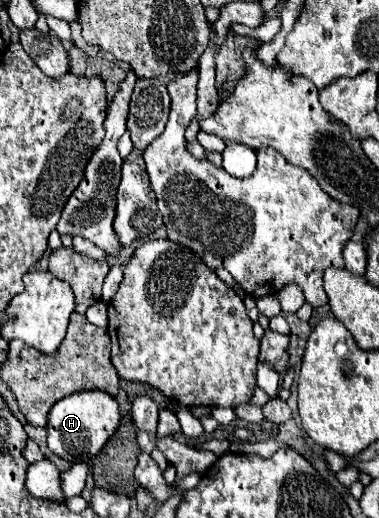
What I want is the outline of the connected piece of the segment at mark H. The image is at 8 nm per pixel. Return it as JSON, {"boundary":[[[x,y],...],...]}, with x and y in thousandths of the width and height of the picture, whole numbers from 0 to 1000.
{"boundary":[[[232,753],[232,757],[185,761],[153,772],[127,799],[127,822],[121,822],[127,865],[148,880],[179,892],[232,892],[232,884],[264,873],[264,865],[285,853],[296,834],[306,834],[311,819],[317,819],[311,776],[280,757]]]}

